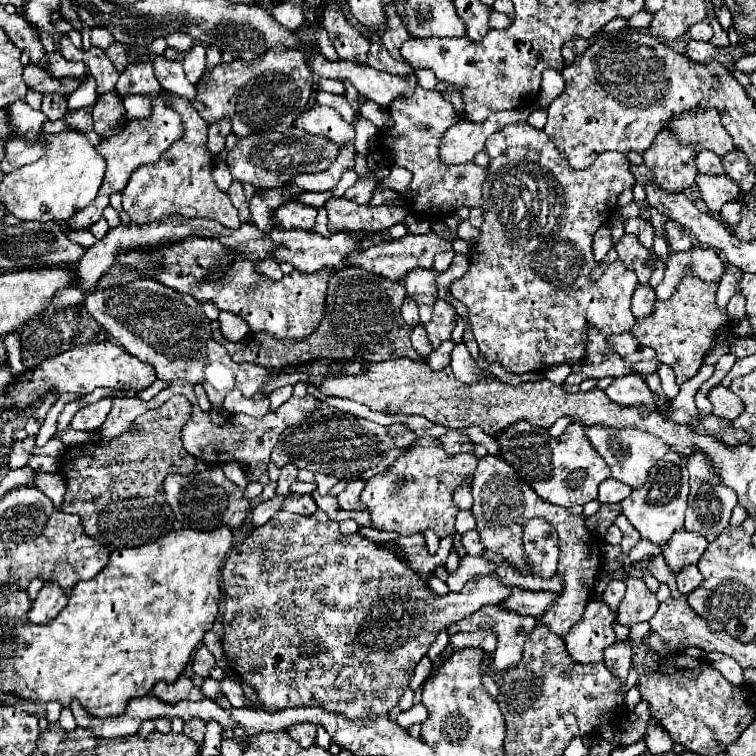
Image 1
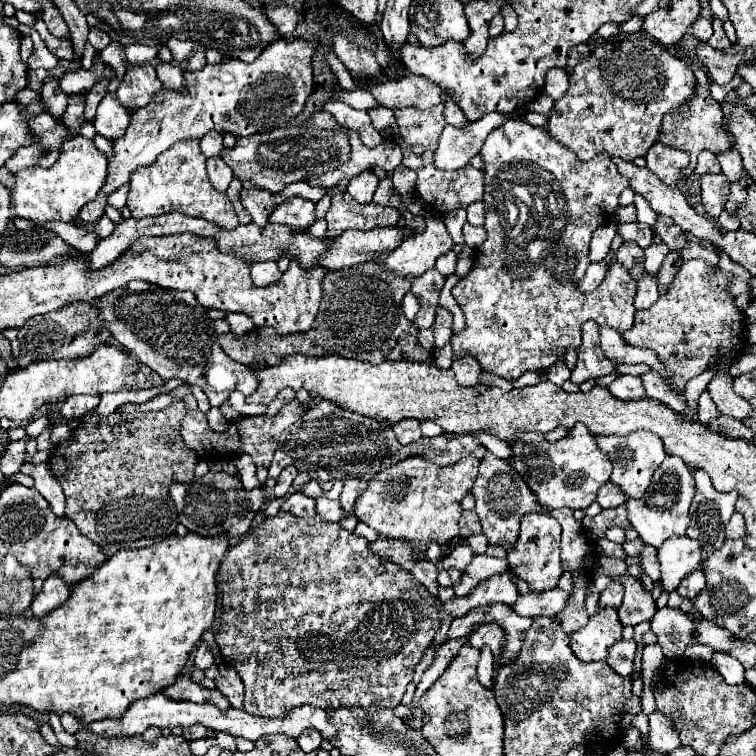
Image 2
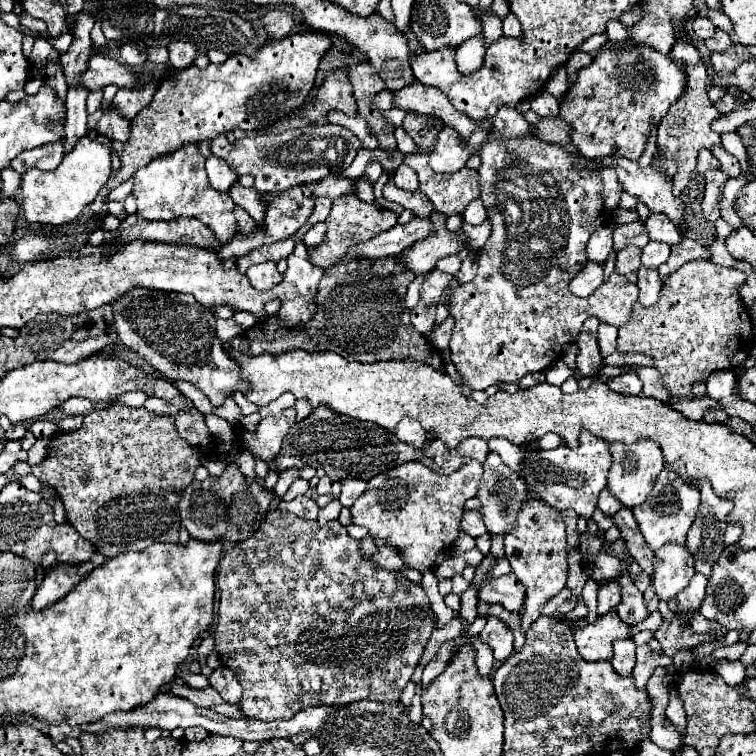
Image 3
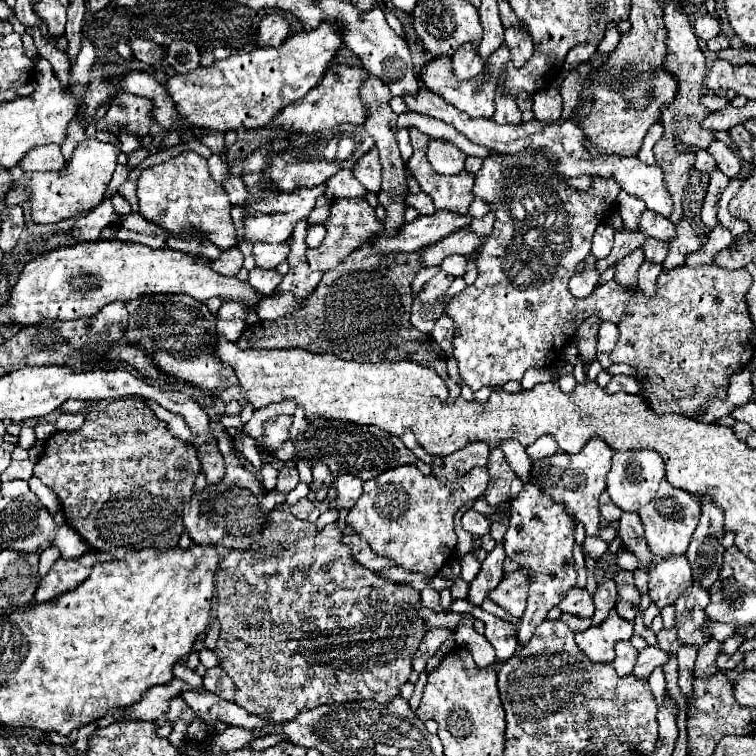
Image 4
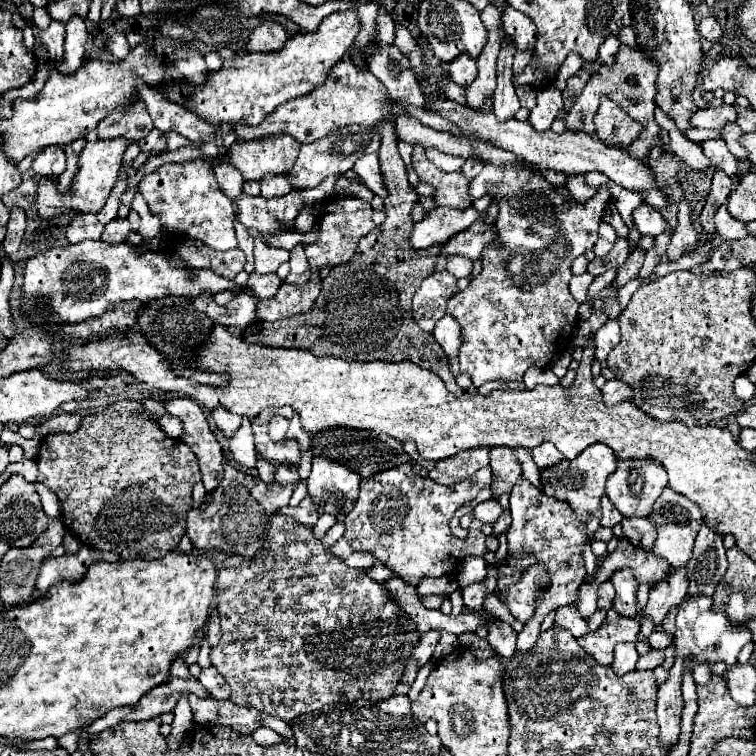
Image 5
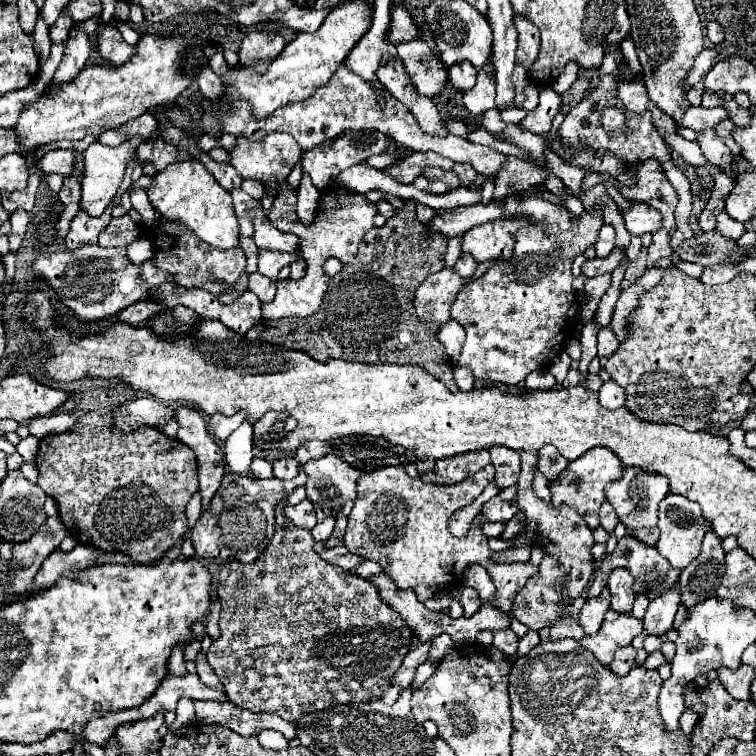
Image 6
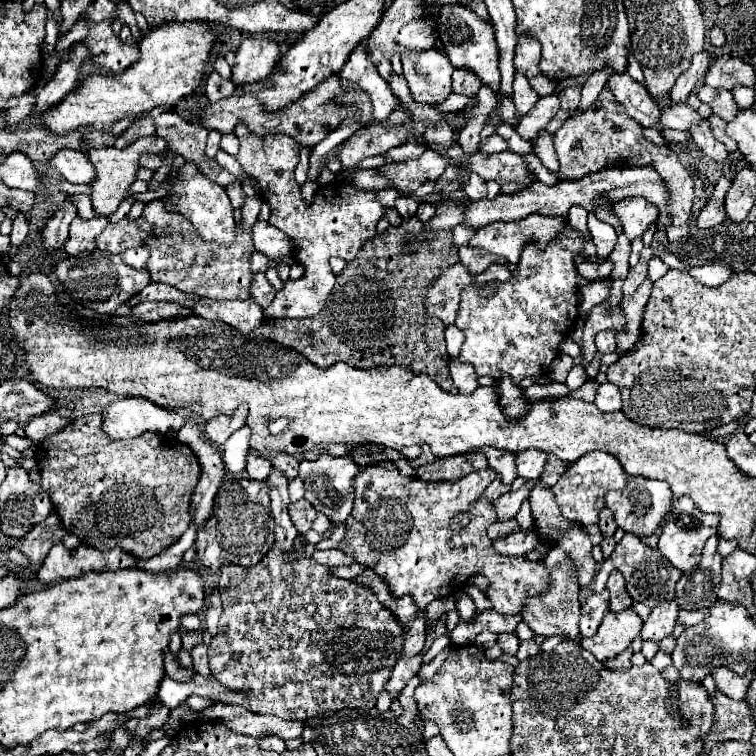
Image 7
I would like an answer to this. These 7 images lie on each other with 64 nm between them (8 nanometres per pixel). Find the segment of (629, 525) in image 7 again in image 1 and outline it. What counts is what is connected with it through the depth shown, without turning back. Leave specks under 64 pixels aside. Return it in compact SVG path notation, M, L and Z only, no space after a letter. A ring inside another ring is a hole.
M594 424L594 426L584 426L584 434L586 434L588 442L604 458L604 462L610 466L612 478L626 482L632 488L638 488L638 486L642 486L642 482L646 482L646 474L648 474L650 466L654 466L670 448L660 438L656 438L648 432L634 430L634 428L618 430L618 428L602 428L600 424Z

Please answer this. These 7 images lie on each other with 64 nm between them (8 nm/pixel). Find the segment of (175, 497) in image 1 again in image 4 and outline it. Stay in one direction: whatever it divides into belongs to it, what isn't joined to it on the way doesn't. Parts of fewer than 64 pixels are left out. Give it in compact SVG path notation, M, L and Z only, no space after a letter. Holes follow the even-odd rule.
M210 420L210 430L212 434L218 438L218 448L224 456L224 464L226 464L226 474L218 484L208 484L204 490L194 492L192 498L188 502L184 502L184 528L190 534L190 538L196 544L206 544L206 546L226 546L226 548L246 548L250 546L250 542L256 542L258 536L262 536L262 526L266 524L266 514L270 514L272 508L276 508L278 504L284 504L286 494L278 494L278 490L266 490L252 472L248 472L236 456L236 448L232 442L232 436L228 434L228 430L220 424L220 420Z

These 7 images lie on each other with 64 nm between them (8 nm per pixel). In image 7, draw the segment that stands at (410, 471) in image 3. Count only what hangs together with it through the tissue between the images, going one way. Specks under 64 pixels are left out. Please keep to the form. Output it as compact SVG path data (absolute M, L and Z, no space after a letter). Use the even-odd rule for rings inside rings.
M392 464L370 466L354 478L354 510L346 520L346 536L338 548L386 578L394 596L414 596L420 610L438 596L450 594L456 584L464 588L470 574L480 572L490 580L492 606L500 614L518 614L530 594L546 588L550 576L542 562L508 558L492 548L486 526L496 522L496 514L490 504L480 502L480 494L494 478L496 472L490 466L458 482L422 482L402 476ZM458 512L470 512L472 518L462 532L450 530L450 520Z

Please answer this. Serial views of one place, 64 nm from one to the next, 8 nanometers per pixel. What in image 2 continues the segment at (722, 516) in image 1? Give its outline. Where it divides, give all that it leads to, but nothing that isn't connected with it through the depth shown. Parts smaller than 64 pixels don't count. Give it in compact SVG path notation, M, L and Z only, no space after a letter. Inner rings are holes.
M696 468L692 476L696 482L696 496L690 506L690 526L686 536L698 538L698 542L702 542L702 558L706 558L706 554L718 550L726 538L724 528L734 514L736 494L734 490L718 492L704 470Z

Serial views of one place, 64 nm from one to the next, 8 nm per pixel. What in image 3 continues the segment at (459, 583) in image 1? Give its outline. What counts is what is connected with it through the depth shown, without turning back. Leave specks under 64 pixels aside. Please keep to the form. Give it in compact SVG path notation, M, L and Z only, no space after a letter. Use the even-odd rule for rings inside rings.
M498 558L498 560L494 562L494 566L488 570L490 578L498 578L498 576L504 576L504 574L508 574L508 572L510 572L510 564L506 562L506 558ZM470 582L470 586L468 586L468 590L466 592L462 592L460 594L460 598L462 598L462 608L460 608L460 618L466 618L466 630L468 630L468 626L474 622L474 618L476 618L476 614L474 614L474 610L476 610L476 604L478 604L478 598L476 598L476 582Z

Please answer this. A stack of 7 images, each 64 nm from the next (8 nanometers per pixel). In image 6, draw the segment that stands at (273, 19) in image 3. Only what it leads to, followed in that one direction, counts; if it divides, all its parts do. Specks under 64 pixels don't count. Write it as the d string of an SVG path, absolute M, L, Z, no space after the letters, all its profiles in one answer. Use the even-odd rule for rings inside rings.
M256 30L250 32L240 46L240 62L254 62L254 58L274 58L286 46L284 38L276 30Z

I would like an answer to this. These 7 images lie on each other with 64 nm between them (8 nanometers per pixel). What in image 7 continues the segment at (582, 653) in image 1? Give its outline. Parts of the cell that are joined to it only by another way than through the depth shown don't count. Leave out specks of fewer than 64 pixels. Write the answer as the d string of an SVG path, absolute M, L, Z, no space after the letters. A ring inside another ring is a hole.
M630 608L624 612L608 612L598 628L598 632L590 638L582 638L582 648L590 650L596 660L606 662L614 656L618 656L622 650L630 648L634 636L638 636L642 630L642 620L638 614Z

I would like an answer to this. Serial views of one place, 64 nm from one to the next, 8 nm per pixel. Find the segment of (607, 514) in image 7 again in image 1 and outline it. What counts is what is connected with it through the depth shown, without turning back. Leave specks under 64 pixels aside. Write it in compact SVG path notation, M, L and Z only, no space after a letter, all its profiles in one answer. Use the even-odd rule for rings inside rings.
M606 478L600 484L600 496L598 496L598 500L600 502L622 502L630 494L632 494L630 486L626 486L624 482L618 482L614 478Z

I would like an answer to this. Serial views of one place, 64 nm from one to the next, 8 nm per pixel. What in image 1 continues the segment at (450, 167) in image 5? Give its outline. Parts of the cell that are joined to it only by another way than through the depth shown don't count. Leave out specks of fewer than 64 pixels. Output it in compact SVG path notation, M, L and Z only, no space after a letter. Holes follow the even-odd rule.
M508 110L490 114L490 118L486 118L486 122L482 124L460 120L446 132L442 140L442 162L464 164L474 160L474 156L480 150L484 150L488 136L492 136L496 130L502 130L508 124L526 122L528 116L530 110Z

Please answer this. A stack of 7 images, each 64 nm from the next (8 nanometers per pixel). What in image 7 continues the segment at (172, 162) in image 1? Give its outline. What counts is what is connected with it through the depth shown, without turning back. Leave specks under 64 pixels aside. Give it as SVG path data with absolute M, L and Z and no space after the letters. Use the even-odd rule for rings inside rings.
M186 162L182 168L178 168L176 174L168 174L168 194L160 200L164 202L166 210L178 212L184 218L190 220L190 224L196 228L196 232L214 244L232 244L236 240L236 222L234 222L234 208L230 204L230 198L222 186L208 180L194 162Z

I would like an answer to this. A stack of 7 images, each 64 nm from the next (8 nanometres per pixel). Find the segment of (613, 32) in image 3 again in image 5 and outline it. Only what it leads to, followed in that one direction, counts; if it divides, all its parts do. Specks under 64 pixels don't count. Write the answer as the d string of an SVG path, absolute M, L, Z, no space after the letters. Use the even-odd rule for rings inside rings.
M608 36L606 42L600 46L600 60L604 64L610 64L614 60L614 54L618 52L618 46L620 46L620 40L616 36Z

